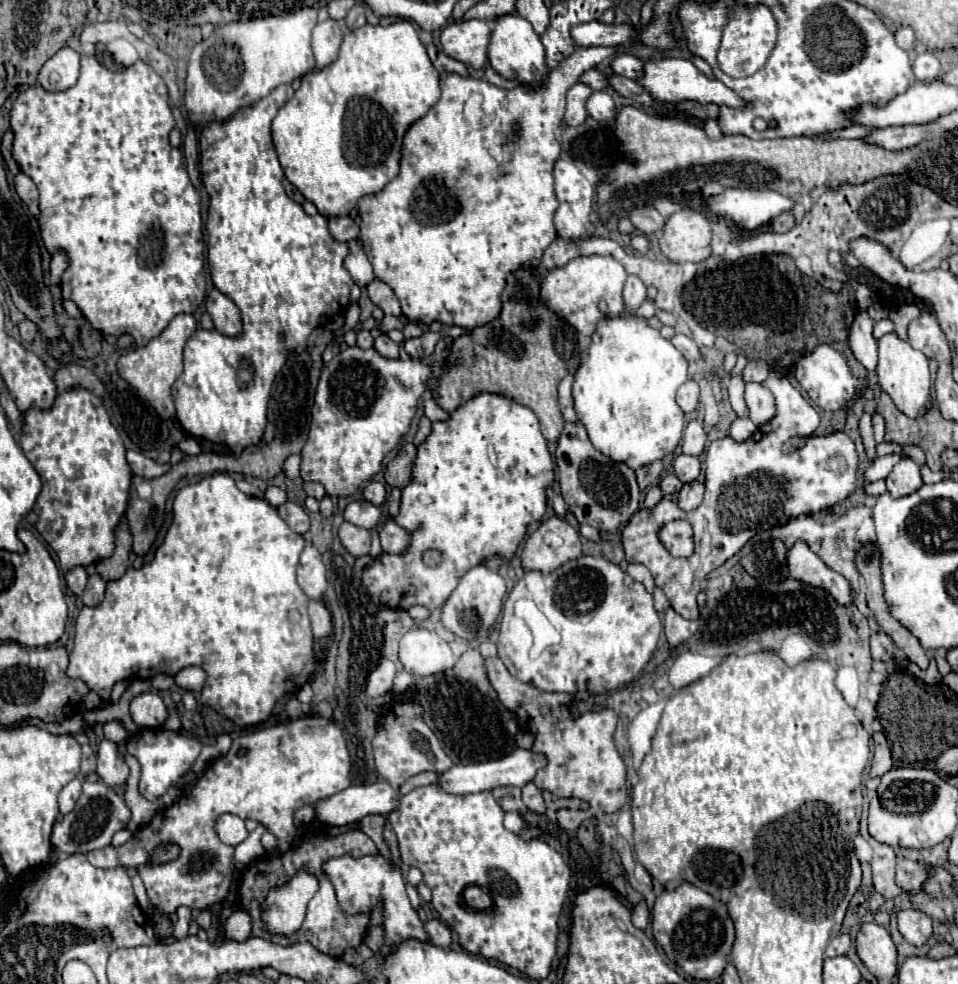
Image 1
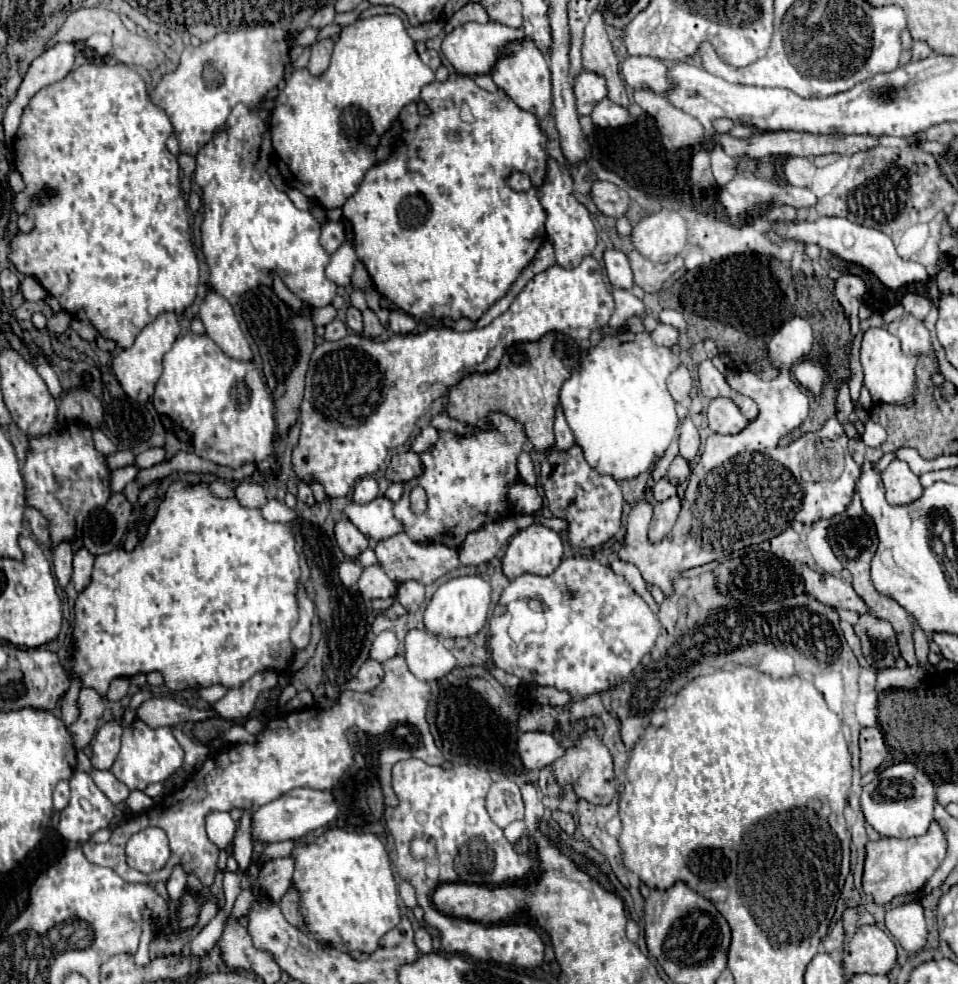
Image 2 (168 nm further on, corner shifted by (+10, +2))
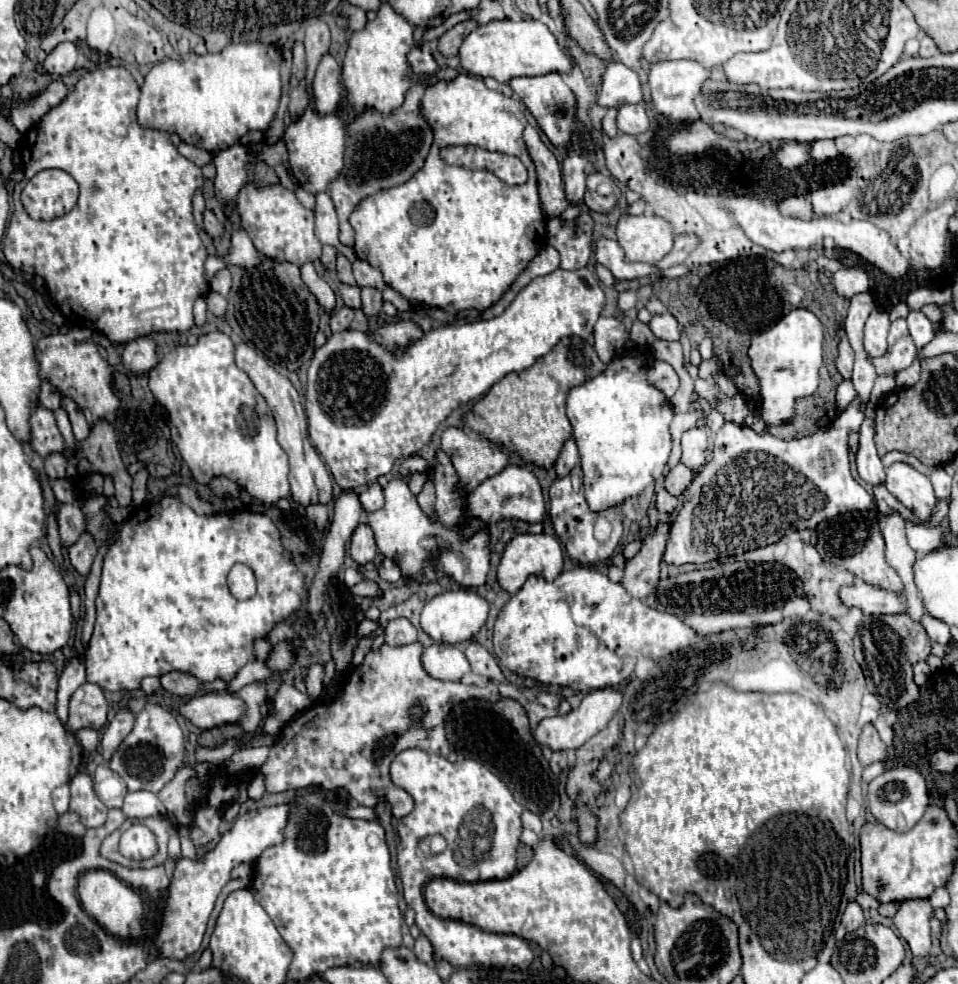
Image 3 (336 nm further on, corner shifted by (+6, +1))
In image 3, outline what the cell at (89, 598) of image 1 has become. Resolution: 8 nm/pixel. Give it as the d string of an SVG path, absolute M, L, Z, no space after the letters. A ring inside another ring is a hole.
M82 533L80 539L68 549L68 557L70 557L70 565L76 569L76 573L80 575L88 575L92 561L96 557L98 547L94 545L94 539L88 533Z

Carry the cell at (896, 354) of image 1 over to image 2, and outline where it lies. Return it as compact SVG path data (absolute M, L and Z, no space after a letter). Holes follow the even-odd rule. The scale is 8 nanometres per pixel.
M868 328L864 332L862 348L860 348L860 362L864 368L864 386L870 390L874 402L886 404L912 404L914 402L914 356L904 356L900 350L900 340L892 336L886 328Z

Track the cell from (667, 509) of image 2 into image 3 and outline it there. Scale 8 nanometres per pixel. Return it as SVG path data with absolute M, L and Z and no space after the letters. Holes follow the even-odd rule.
M658 521L654 529L642 541L640 553L626 563L626 573L622 585L626 585L628 593L638 599L646 599L660 581L660 563L670 539L670 523Z

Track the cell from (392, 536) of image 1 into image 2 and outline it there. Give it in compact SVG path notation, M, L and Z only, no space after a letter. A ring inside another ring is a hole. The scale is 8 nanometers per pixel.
M404 532L382 540L376 546L376 556L378 556L378 566L386 572L386 576L390 580L396 582L406 582L406 580L420 580L422 584L430 584L436 578L452 572L458 568L458 552L444 546L444 544L430 544L430 546L422 546L418 542L412 542Z

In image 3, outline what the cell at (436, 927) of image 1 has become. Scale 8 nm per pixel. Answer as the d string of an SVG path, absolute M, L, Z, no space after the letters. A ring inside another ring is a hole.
M420 935L420 937L416 939L416 943L414 943L414 953L416 953L416 957L418 957L420 961L424 961L424 963L428 963L428 965L434 963L434 949L432 949L432 943L430 943L428 937Z

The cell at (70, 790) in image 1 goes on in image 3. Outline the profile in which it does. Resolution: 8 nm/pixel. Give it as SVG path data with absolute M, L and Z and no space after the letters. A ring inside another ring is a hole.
M60 785L54 789L52 793L52 799L54 799L54 809L62 815L68 811L68 803L70 803L70 787L68 785Z

